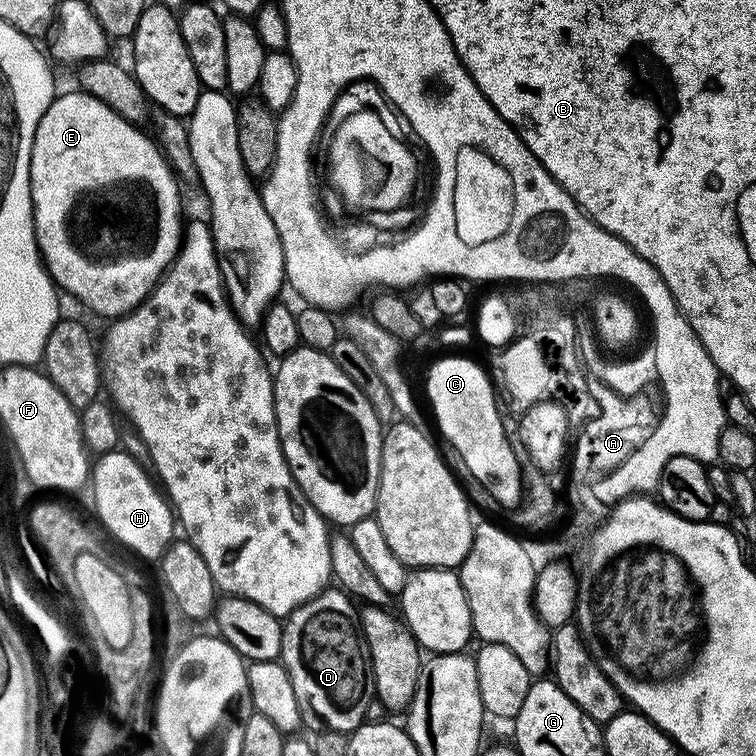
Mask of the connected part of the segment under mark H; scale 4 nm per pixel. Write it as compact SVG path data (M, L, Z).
M123 450L99 455L90 468L90 489L105 528L136 553L156 560L172 542L176 520L169 501L153 484L139 462Z

